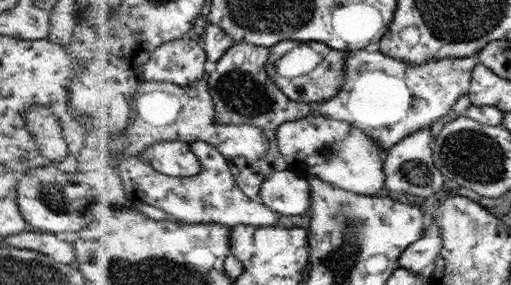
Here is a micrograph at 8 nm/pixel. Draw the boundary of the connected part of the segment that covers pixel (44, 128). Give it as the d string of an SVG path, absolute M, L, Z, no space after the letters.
M30 106L24 112L24 124L34 135L40 153L50 162L58 163L68 156L68 144L62 134L59 119L48 106Z

